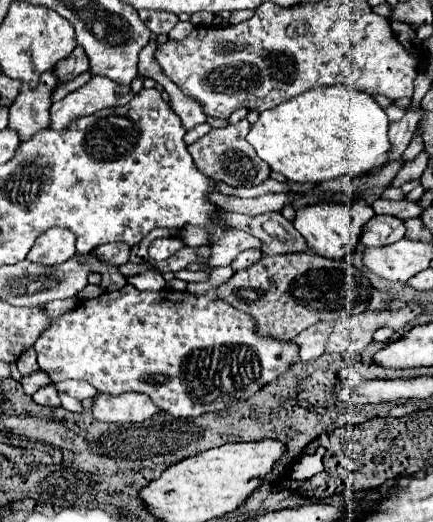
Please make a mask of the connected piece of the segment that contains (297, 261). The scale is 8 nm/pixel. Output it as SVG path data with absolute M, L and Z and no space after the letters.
M289 252L289 254L277 254L259 258L255 264L237 270L223 286L217 288L217 298L231 304L237 310L245 310L255 322L257 336L269 336L277 340L293 340L299 332L305 328L325 322L325 320L339 320L351 314L361 314L369 306L371 298L371 280L365 274L365 270L353 266L347 260L329 260L321 258L313 252Z

